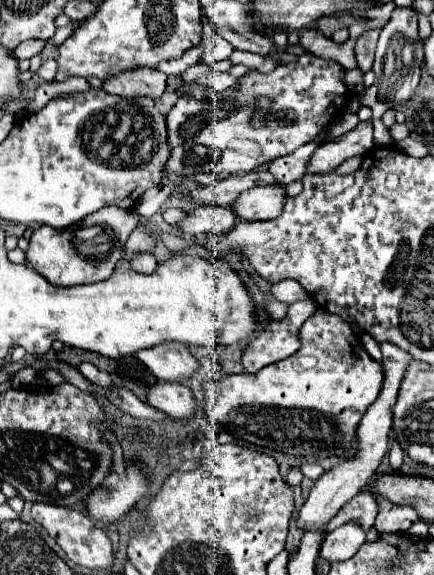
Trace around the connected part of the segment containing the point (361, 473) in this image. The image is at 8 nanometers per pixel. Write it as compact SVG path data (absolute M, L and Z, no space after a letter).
M387 341L379 345L381 353L383 353L383 369L385 369L385 385L381 387L381 393L377 397L377 401L365 411L365 417L361 419L361 427L359 427L359 447L357 453L339 467L333 467L329 471L325 471L315 485L311 487L311 493L305 501L305 505L299 509L299 519L297 525L299 527L319 527L319 525L327 525L331 521L331 517L353 497L357 495L361 489L367 487L369 479L373 477L373 473L377 471L383 455L387 453L387 443L389 443L389 431L393 425L393 407L397 401L397 393L401 387L401 379L405 375L405 369L409 365L409 361L413 357L409 357L409 353L403 353L403 349L397 349L395 345L389 345Z

